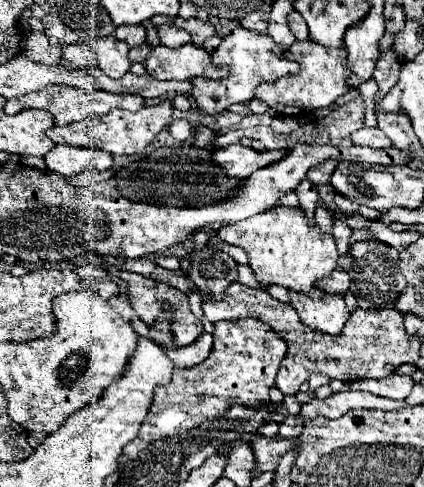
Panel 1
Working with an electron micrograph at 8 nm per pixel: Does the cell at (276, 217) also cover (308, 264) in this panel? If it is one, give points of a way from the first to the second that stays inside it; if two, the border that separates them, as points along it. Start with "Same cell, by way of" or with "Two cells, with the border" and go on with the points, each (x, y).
Same cell, by way of (287, 242)

